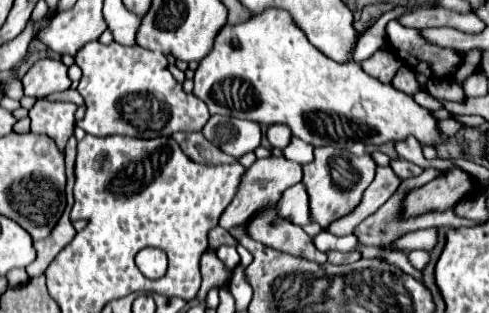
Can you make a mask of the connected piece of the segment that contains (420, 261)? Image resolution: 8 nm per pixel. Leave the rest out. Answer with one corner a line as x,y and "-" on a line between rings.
419,249
419,251
409,251
409,263
415,267
415,269
423,269
425,265
427,265
427,261
429,261
429,253
427,251
423,251
423,249

